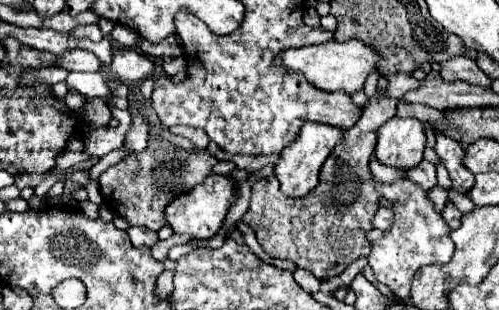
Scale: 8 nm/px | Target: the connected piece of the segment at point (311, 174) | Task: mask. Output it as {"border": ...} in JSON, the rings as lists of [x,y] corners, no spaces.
{"border":[[[305,122],[299,136],[289,146],[283,148],[281,160],[275,166],[275,176],[281,182],[281,190],[291,198],[307,196],[319,184],[319,170],[321,170],[323,162],[327,160],[327,156],[331,154],[331,150],[341,142],[341,138],[343,138],[343,130],[337,126]]]}

